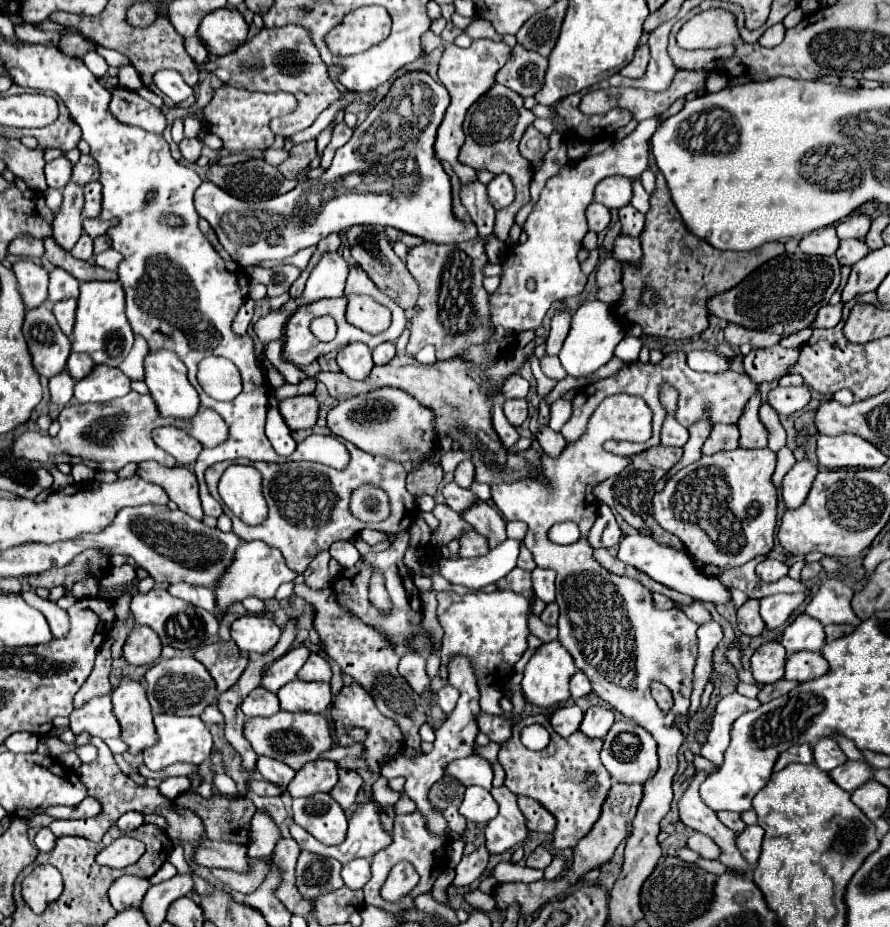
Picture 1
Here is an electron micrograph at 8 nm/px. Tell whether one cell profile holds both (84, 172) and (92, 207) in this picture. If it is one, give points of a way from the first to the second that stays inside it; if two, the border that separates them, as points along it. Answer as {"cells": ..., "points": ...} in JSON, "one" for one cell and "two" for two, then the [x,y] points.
{"cells":"two","points":[[83,187],[89,184],[89,182],[98,181]]}

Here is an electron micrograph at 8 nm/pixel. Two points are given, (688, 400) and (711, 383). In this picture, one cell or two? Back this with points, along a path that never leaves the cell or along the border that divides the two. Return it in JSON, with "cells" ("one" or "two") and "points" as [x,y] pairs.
{"cells":"one","points":[[702,392]]}

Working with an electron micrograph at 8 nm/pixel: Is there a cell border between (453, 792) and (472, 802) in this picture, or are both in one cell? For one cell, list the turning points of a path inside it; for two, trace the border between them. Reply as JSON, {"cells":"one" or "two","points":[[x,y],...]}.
{"cells":"two","points":[[466,787],[463,796],[463,801],[461,802],[459,808],[459,812],[467,820]]}

